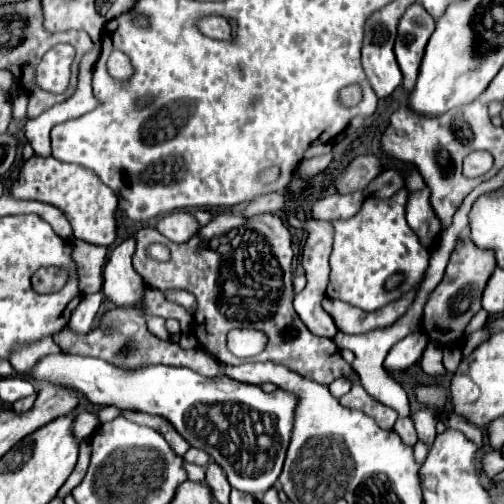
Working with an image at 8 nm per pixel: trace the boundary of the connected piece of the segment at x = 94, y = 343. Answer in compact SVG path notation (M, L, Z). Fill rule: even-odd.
M118 307L112 313L108 313L100 327L90 331L88 335L74 335L70 329L64 329L64 333L56 333L54 337L56 345L62 349L62 353L76 353L76 355L90 355L90 357L100 357L104 361L112 361L114 365L120 367L136 367L136 365L154 365L154 363L164 363L164 365L176 365L176 367L190 367L192 371L204 375L204 377L216 377L220 373L220 365L216 359L212 359L208 353L198 351L198 349L182 349L180 345L168 343L158 339L146 329L146 321L142 317L142 311L132 309L132 307Z

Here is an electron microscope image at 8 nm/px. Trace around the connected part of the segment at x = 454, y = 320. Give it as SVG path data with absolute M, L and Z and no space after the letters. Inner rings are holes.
M468 237L460 243L456 243L456 249L450 255L450 263L446 267L442 281L430 293L430 297L424 305L422 329L426 331L430 341L434 341L434 343L440 341L440 345L450 345L464 337L472 315L482 307L480 297L482 297L484 285L486 285L488 277L492 275L494 267L496 267L496 259L494 259L492 251L484 251L484 249L470 245Z

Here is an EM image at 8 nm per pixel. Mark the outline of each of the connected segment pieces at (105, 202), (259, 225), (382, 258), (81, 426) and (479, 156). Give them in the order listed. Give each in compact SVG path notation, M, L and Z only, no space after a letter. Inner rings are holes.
M34 155L22 165L22 173L10 193L20 199L36 199L62 209L62 213L68 217L74 229L74 239L102 247L108 247L116 239L114 211L118 207L118 197L110 187L106 187L98 179L96 173L92 173L86 167L66 165L54 157Z
M224 211L220 215L216 215L208 225L204 225L200 229L200 233L196 233L196 237L192 237L192 241L186 241L184 245L176 245L172 241L168 241L162 233L158 233L158 229L154 227L146 227L140 229L136 235L136 251L134 251L134 269L142 275L144 283L148 287L156 287L156 289L186 289L190 293L194 293L196 301L198 301L198 309L194 313L194 335L198 339L198 347L206 349L208 353L212 353L218 361L226 363L226 365L240 365L246 363L248 359L236 359L230 355L230 351L226 349L226 335L230 329L234 327L252 327L252 329L260 329L262 333L266 333L268 337L268 345L266 349L254 357L254 361L272 361L272 363L282 363L288 365L288 369L308 377L308 379L316 379L320 383L332 383L334 379L346 375L350 379L356 379L352 373L352 367L342 361L340 349L336 347L336 343L332 339L326 337L318 337L314 333L310 333L306 329L306 325L300 321L300 317L296 317L296 311L292 307L294 301L294 287L292 287L292 235L286 227L286 223L282 221L282 217L278 217L276 213L266 213L266 215L256 215L256 217L240 217L232 211ZM150 243L164 243L170 247L170 261L160 263L154 259L148 259L146 255L146 247ZM244 285L248 285L248 309L244 307L244 297L240 295L240 291L244 289Z
M406 189L388 201L368 197L354 217L332 221L334 247L330 255L330 283L326 289L330 299L346 301L364 311L376 311L384 303L400 299L412 285L422 281L430 253L420 245L416 233L406 223L406 197ZM392 275L404 275L404 281L394 289L386 289L386 281Z
M82 411L82 413L78 413L72 431L74 431L76 439L80 441L80 439L92 435L98 427L100 427L100 419L98 419L98 415L96 415L96 413L90 413L90 411Z
M486 151L470 153L470 155L464 159L464 175L466 175L466 177L484 175L490 167L492 167L492 155L486 153Z

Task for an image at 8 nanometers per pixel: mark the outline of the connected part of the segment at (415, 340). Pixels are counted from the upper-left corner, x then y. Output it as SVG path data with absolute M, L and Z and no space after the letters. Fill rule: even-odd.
M418 331L406 335L402 341L398 341L386 355L384 359L384 369L388 373L402 373L408 367L416 365L418 359L422 357L424 347L428 345L428 339Z

